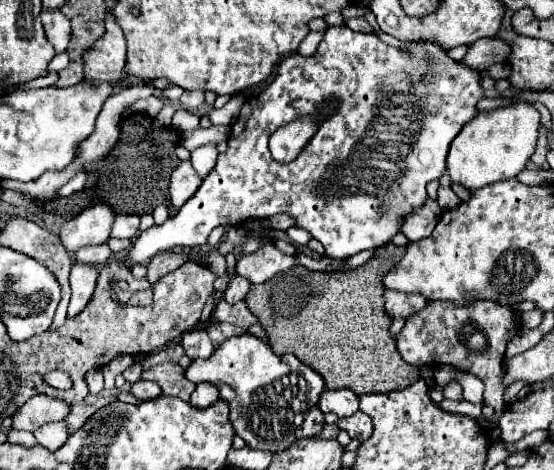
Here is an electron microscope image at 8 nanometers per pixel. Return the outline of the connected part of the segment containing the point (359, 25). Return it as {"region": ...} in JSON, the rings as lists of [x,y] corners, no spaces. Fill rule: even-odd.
{"region":[[[363,17],[346,18],[345,24],[353,31],[375,34],[374,29],[367,23]]]}

